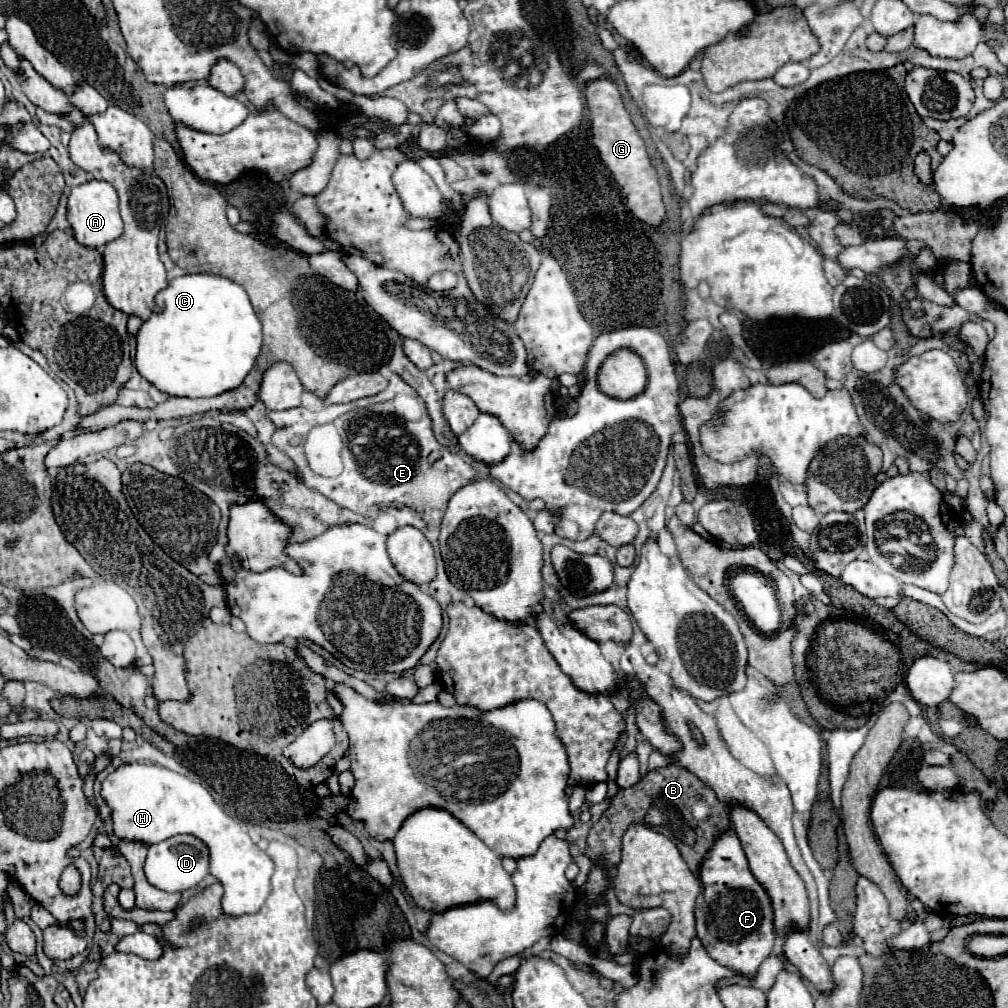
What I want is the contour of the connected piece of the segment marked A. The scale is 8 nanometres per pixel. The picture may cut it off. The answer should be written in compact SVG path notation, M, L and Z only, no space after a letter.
M97 179L73 187L67 201L67 221L73 227L75 239L85 247L99 247L117 239L123 233L123 221L119 217L119 197L115 187Z

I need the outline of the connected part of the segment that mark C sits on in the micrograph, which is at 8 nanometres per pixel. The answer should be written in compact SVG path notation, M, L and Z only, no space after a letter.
M211 273L183 275L175 277L163 291L159 291L155 303L161 307L161 313L153 313L141 325L135 355L135 367L149 383L173 397L215 397L237 389L243 383L261 353L263 329L241 285Z

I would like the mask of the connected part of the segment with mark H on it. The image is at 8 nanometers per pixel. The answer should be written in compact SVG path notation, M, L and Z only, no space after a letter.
M125 763L117 767L103 781L101 795L113 809L115 835L121 839L137 839L143 841L145 845L159 843L179 833L187 833L201 839L209 849L209 873L223 885L221 905L227 915L243 915L243 913L255 915L261 911L265 899L271 893L271 877L275 873L275 863L267 855L267 849L261 851L251 841L248 828L252 826L260 828L261 837L265 837L269 843L271 841L285 843L293 847L297 853L299 841L290 835L285 835L283 825L285 823L308 825L301 822L302 819L267 823L267 825L241 821L237 817L227 815L201 783L195 783L181 773L151 763Z

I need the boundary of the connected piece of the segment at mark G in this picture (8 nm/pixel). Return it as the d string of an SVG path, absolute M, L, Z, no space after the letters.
M595 79L587 85L587 103L591 109L591 123L593 123L593 143L599 151L601 161L611 171L613 179L619 183L625 203L631 209L631 213L649 223L649 225L661 225L665 217L665 205L661 199L661 187L657 173L647 157L643 139L639 137L623 101L619 95L619 89L609 79Z

